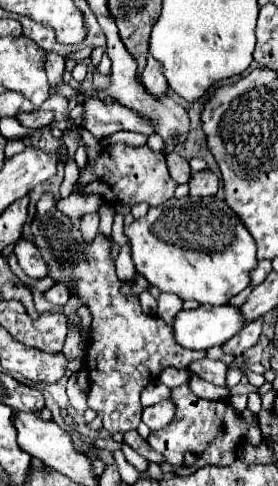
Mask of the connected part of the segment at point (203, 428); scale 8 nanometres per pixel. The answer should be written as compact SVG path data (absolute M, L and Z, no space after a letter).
M181 385L171 389L171 399L177 405L173 421L161 429L151 431L147 443L165 457L173 467L181 467L185 453L193 453L203 459L205 465L217 465L225 453L237 453L247 439L247 419L227 401L211 401L193 395L189 385Z

